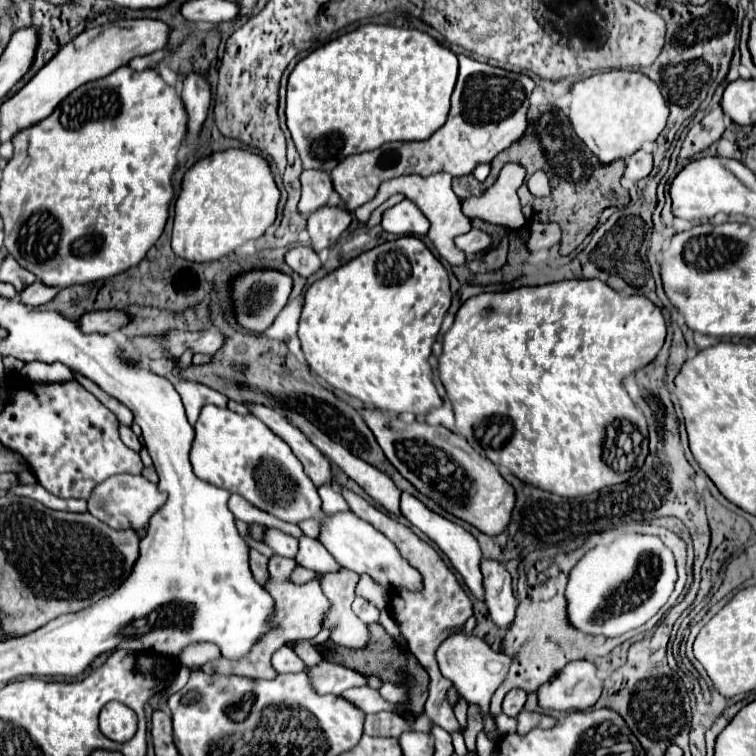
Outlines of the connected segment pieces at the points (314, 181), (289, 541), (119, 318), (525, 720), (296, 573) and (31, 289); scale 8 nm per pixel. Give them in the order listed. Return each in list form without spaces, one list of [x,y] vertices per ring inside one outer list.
[[[303,170],[301,172],[301,200],[297,204],[301,216],[309,216],[317,208],[327,204],[329,194],[333,192],[331,176],[323,170]]]
[[[277,528],[267,530],[265,544],[271,546],[279,556],[285,556],[285,558],[295,558],[295,556],[297,556],[297,550],[299,550],[297,538],[289,536],[289,534],[283,534],[283,532],[277,530]]]
[[[95,310],[95,312],[85,312],[77,324],[79,324],[79,330],[83,330],[83,334],[91,334],[91,332],[111,334],[121,326],[125,326],[127,322],[129,322],[129,316],[117,310]]]
[[[527,710],[519,712],[517,722],[519,722],[519,726],[517,726],[519,734],[527,734],[531,728],[551,728],[557,724],[557,720],[553,716],[547,716],[541,712],[527,712]]]
[[[297,566],[293,570],[293,574],[291,574],[291,582],[295,582],[295,584],[305,584],[311,578],[315,578],[315,572],[311,572],[311,570],[303,568],[303,566]]]
[[[35,282],[35,284],[27,286],[27,290],[21,290],[19,292],[19,300],[25,306],[29,306],[29,308],[37,308],[37,306],[49,302],[51,298],[55,298],[57,292],[59,292],[57,288],[49,288],[45,284],[41,284],[41,282]]]

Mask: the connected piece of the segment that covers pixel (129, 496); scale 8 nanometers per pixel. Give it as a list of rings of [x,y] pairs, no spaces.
[[[119,474],[111,476],[105,482],[101,482],[91,498],[89,498],[89,514],[105,522],[107,526],[115,530],[141,530],[147,526],[151,516],[163,506],[167,494],[157,488],[155,482],[149,482],[145,476],[133,476],[133,474]]]

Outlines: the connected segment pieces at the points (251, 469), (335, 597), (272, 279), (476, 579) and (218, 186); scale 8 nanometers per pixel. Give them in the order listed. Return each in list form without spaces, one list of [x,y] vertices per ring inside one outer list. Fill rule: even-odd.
[[[203,406],[195,424],[191,464],[201,480],[241,494],[255,508],[285,522],[299,524],[301,520],[321,516],[321,498],[311,478],[303,472],[299,458],[293,456],[283,438],[253,414],[241,416],[229,408]]]
[[[341,570],[337,574],[325,574],[321,580],[323,594],[331,602],[331,612],[323,626],[331,630],[329,640],[345,648],[363,648],[369,642],[369,628],[351,610],[355,598],[355,586],[359,576],[351,570]]]
[[[251,270],[233,284],[235,310],[241,314],[257,314],[257,320],[273,320],[291,294],[293,280],[277,270]]]
[[[403,492],[403,496],[401,496],[401,512],[403,512],[403,516],[405,516],[413,526],[417,526],[423,534],[427,534],[427,536],[447,554],[447,558],[451,560],[453,568],[463,576],[463,580],[465,580],[467,588],[471,590],[471,594],[473,594],[477,600],[485,600],[483,574],[481,574],[481,550],[479,550],[477,540],[475,540],[463,526],[459,526],[459,524],[455,524],[455,522],[451,522],[451,520],[447,520],[447,518],[443,518],[443,516],[439,516],[439,514],[427,510],[415,496],[411,496],[411,494],[407,494],[407,492]]]
[[[233,148],[233,150],[215,152],[199,160],[193,168],[187,170],[181,182],[181,194],[175,202],[175,222],[173,222],[173,238],[171,238],[173,252],[189,262],[211,262],[237,250],[247,240],[257,240],[275,222],[279,196],[281,194],[275,186],[269,164],[261,156],[249,150]]]

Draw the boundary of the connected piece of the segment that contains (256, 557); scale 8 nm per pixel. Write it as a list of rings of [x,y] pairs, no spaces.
[[[251,550],[251,572],[253,572],[253,576],[255,576],[255,580],[259,582],[259,584],[265,584],[267,582],[267,578],[269,578],[269,574],[267,574],[267,562],[269,562],[269,558],[267,556],[263,556],[261,552],[257,552],[257,550]]]

